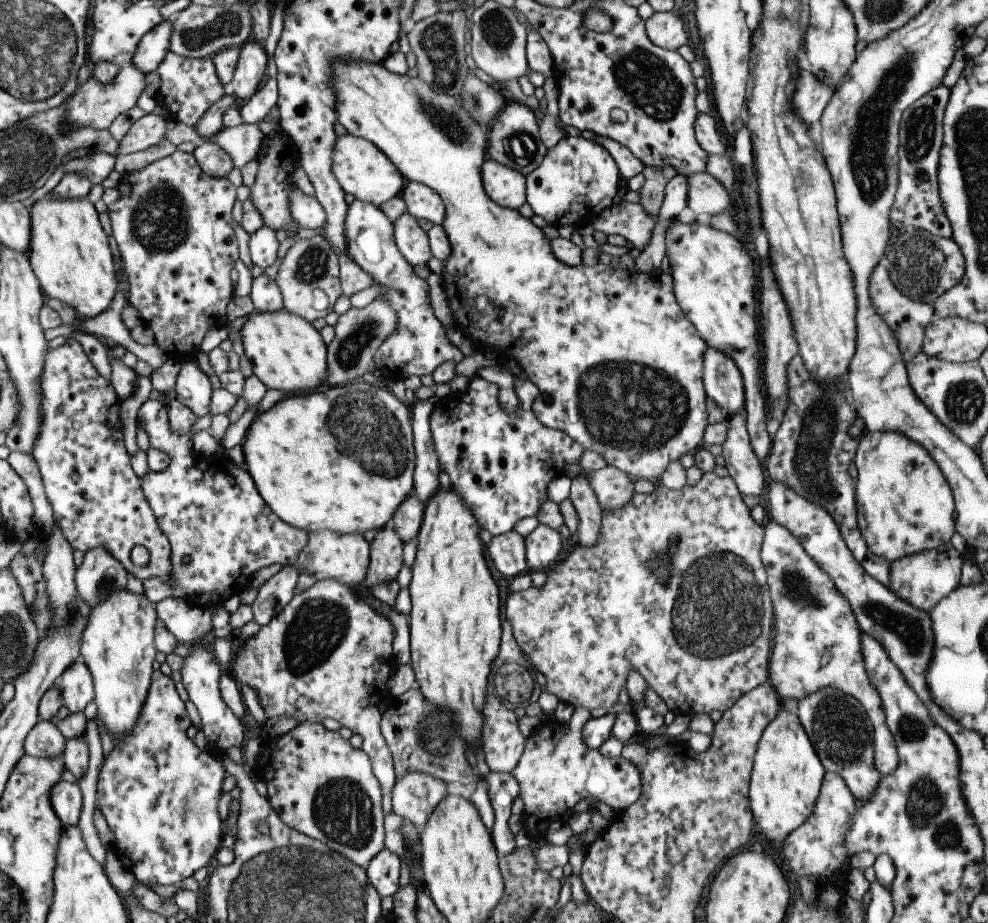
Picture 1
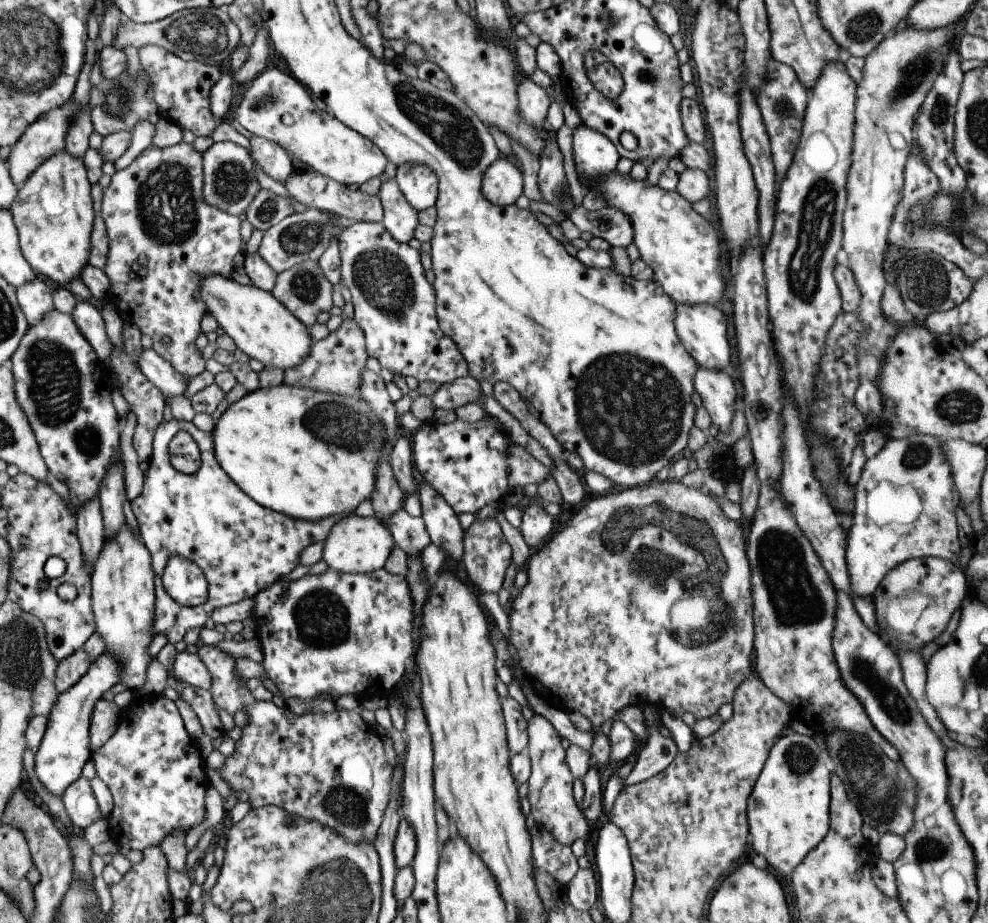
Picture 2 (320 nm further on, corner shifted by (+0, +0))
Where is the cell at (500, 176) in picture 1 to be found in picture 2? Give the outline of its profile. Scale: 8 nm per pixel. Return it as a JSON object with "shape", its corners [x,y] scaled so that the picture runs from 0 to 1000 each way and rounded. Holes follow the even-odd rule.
{"shape":[[[510,169],[503,170],[487,191],[486,207],[497,221],[512,224],[528,210],[527,187]]]}

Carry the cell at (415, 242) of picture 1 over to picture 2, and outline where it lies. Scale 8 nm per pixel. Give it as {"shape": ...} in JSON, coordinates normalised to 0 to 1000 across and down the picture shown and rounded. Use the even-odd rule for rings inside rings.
{"shape":[[[399,192],[387,194],[381,211],[387,223],[385,242],[402,262],[412,263],[423,244],[421,228],[410,217]]]}

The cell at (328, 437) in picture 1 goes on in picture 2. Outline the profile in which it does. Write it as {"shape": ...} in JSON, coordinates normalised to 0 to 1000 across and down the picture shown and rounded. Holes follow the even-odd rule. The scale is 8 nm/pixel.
{"shape":[[[284,414],[280,418],[264,420],[251,425],[246,431],[230,440],[215,464],[216,490],[220,503],[226,511],[245,531],[254,542],[275,554],[290,558],[299,563],[318,564],[335,558],[353,559],[357,557],[363,544],[374,540],[379,531],[381,503],[385,495],[385,488],[389,484],[387,472],[388,460],[382,450],[373,446],[369,434],[357,430],[348,430],[339,426],[328,426],[312,420],[294,419]]]}

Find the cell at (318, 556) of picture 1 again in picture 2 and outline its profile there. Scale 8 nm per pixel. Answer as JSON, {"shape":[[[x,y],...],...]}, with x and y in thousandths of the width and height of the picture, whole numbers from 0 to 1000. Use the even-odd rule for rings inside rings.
{"shape":[[[359,557],[342,563],[326,587],[326,605],[331,614],[344,621],[374,621],[389,615],[394,597],[400,592],[394,573],[380,559]]]}

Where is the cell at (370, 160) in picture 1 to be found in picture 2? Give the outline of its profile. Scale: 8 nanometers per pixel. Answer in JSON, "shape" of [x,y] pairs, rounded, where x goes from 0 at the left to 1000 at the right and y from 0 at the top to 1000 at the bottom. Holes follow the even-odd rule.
{"shape":[[[272,74],[264,77],[246,98],[242,113],[238,115],[237,130],[242,132],[250,143],[266,148],[282,157],[294,171],[301,171],[317,184],[327,191],[336,193],[339,197],[349,200],[367,199],[378,191],[387,191],[392,178],[392,172],[371,148],[361,145],[358,141],[345,134],[338,126],[329,120],[321,120],[318,111],[314,107],[315,102],[296,81],[286,80],[280,74]]]}

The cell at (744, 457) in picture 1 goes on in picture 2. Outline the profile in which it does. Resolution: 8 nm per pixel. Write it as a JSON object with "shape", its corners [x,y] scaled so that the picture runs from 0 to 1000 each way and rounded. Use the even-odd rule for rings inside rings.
{"shape":[[[705,397],[700,417],[721,457],[722,467],[735,467],[742,453],[744,423],[738,403]]]}

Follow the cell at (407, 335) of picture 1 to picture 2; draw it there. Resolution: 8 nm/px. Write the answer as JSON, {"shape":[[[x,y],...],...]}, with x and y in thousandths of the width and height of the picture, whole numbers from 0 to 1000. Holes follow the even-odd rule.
{"shape":[[[360,241],[350,245],[341,258],[344,275],[344,302],[353,314],[357,333],[357,348],[365,356],[373,387],[383,390],[387,400],[404,407],[415,407],[423,414],[434,412],[440,416],[455,415],[474,405],[472,392],[462,373],[446,360],[439,337],[439,312],[430,302],[424,285],[424,271],[412,263],[402,262],[386,242]]]}

